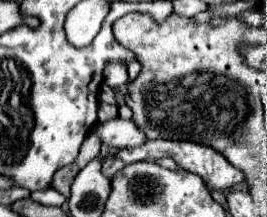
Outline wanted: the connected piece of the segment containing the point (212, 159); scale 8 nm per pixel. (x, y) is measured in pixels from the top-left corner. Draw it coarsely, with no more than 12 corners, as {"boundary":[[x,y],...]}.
{"boundary":[[147,140],[119,150],[125,164],[173,158],[225,192],[243,180],[213,148],[185,140]]}

